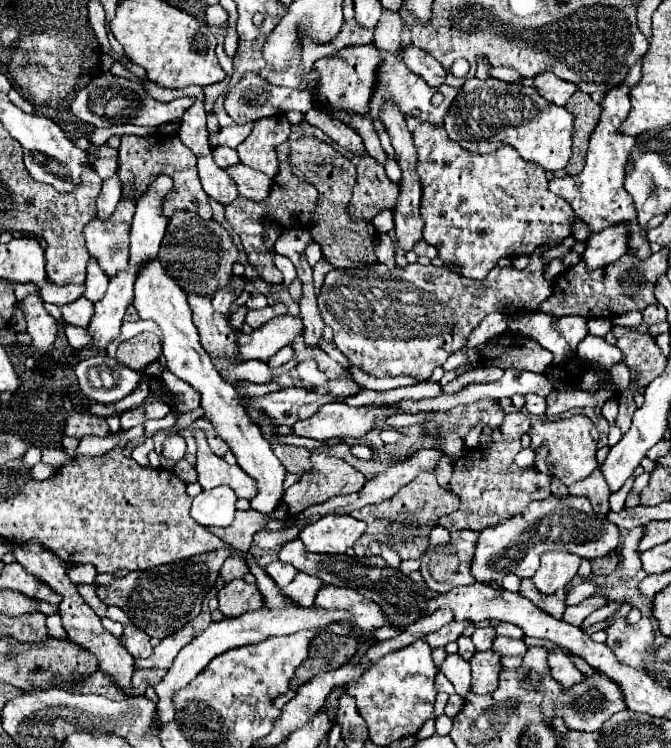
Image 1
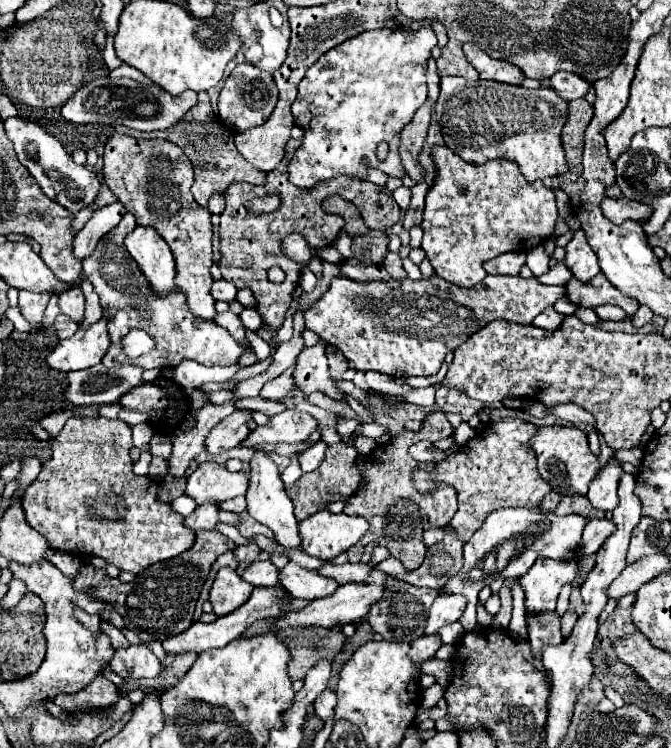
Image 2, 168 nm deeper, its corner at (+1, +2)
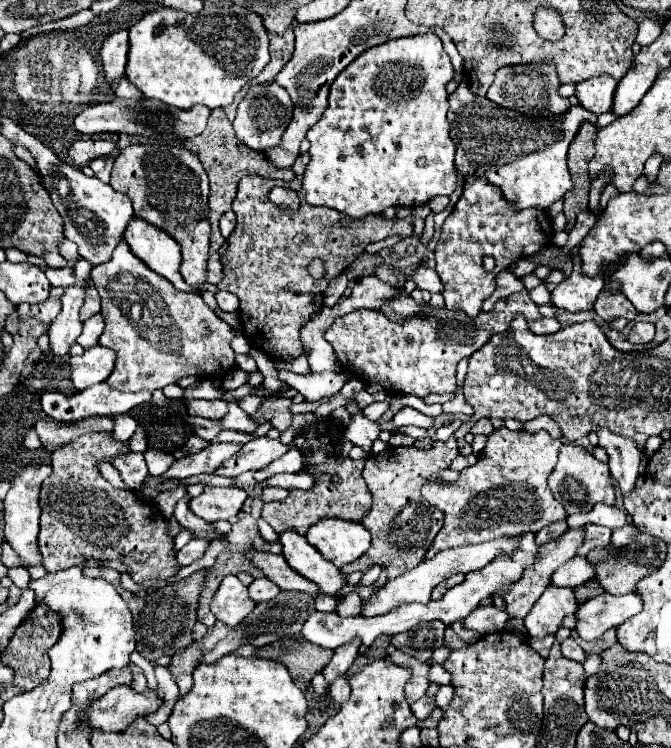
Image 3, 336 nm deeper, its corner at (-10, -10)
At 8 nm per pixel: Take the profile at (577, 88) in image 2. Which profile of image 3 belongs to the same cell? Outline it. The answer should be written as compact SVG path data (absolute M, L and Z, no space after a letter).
M597 76L587 82L579 82L575 96L589 112L603 114L611 110L615 86L617 82L611 76Z

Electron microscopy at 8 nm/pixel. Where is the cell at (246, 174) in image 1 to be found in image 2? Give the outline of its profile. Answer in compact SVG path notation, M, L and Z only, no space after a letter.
M202 92L202 94L198 94L198 98L200 98L200 102L192 110L188 110L186 116L178 124L170 126L164 132L164 138L174 142L176 146L180 146L182 152L192 162L194 174L196 174L196 180L192 184L192 194L200 206L208 206L210 196L216 192L222 194L228 188L228 184L232 184L232 182L246 180L250 184L264 184L266 172L256 170L256 167L242 158L234 144L234 132L230 128L226 128L224 124L220 124L218 116L210 108L208 94Z

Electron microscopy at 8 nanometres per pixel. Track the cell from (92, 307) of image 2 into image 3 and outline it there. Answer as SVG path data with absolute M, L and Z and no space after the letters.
M97 312L95 316L91 316L87 322L83 322L83 332L79 336L79 344L83 348L91 348L99 344L99 334L103 334L103 314Z

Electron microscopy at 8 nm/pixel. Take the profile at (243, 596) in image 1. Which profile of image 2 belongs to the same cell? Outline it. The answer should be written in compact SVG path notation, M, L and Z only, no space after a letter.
M220 568L210 590L210 602L214 606L214 614L226 616L228 612L240 608L240 604L248 600L252 590L254 588L248 582L244 582L234 568Z

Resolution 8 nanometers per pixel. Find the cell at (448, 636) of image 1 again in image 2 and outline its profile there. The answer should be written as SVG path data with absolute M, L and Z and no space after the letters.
M430 634L430 636L424 636L420 640L414 640L410 642L410 660L416 668L420 668L426 660L430 660L436 650L440 648L440 638L436 634Z

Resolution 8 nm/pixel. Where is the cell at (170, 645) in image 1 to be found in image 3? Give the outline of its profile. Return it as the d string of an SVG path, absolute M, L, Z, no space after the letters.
M259 518L258 521L259 532L262 538L268 542L274 542L279 539L279 535L263 518Z

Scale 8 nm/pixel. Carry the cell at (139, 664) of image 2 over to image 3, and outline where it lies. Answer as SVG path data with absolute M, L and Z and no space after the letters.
M119 684L95 700L87 710L89 728L101 728L107 732L125 730L125 726L137 716L155 712L163 704L161 700L163 698L157 690L147 688L145 692L135 692L131 684Z

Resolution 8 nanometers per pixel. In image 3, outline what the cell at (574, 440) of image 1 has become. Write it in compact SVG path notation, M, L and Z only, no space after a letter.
M563 444L559 450L559 462L549 476L549 488L565 508L567 514L591 512L597 502L615 504L615 490L611 484L611 474L605 462L599 462L587 448L577 444Z

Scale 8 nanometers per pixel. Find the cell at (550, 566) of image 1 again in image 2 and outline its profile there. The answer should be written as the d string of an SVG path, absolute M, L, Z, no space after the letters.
M536 560L536 564L520 578L524 590L524 606L530 614L552 612L562 586L570 584L578 572L576 562L562 560Z

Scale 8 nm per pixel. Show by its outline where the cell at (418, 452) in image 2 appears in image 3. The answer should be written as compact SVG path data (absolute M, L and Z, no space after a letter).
M471 454L471 456L457 456L451 464L449 464L449 468L451 470L463 470L463 468L467 468L467 466L473 466L477 462L477 456L475 454Z

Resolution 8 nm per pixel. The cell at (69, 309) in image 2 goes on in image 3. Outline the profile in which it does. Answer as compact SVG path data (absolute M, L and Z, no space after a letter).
M93 284L87 286L87 296L85 296L85 302L83 302L83 308L81 308L81 322L85 322L87 318L91 318L93 314L97 314L101 310L101 304L99 304L99 294L95 290Z

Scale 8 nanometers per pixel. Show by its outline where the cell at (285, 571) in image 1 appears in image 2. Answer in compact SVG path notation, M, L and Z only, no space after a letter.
M266 560L266 562L252 562L246 572L242 574L242 578L252 584L252 586L266 586L266 588L272 588L278 584L278 572L276 572L276 566Z

